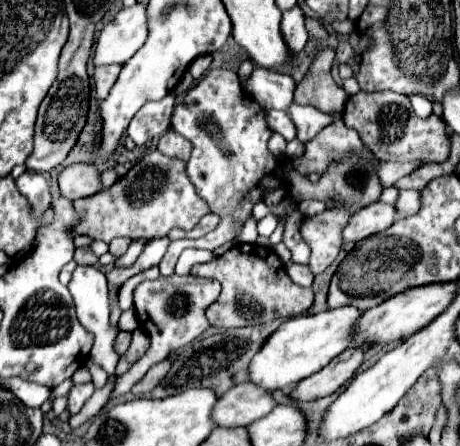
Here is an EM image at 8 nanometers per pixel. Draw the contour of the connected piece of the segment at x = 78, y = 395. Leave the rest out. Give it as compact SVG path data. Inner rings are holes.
M92 383L74 385L74 387L70 389L70 393L68 393L66 411L68 411L70 415L76 415L76 413L82 409L82 405L92 397L92 393L94 393L94 385L92 385Z

